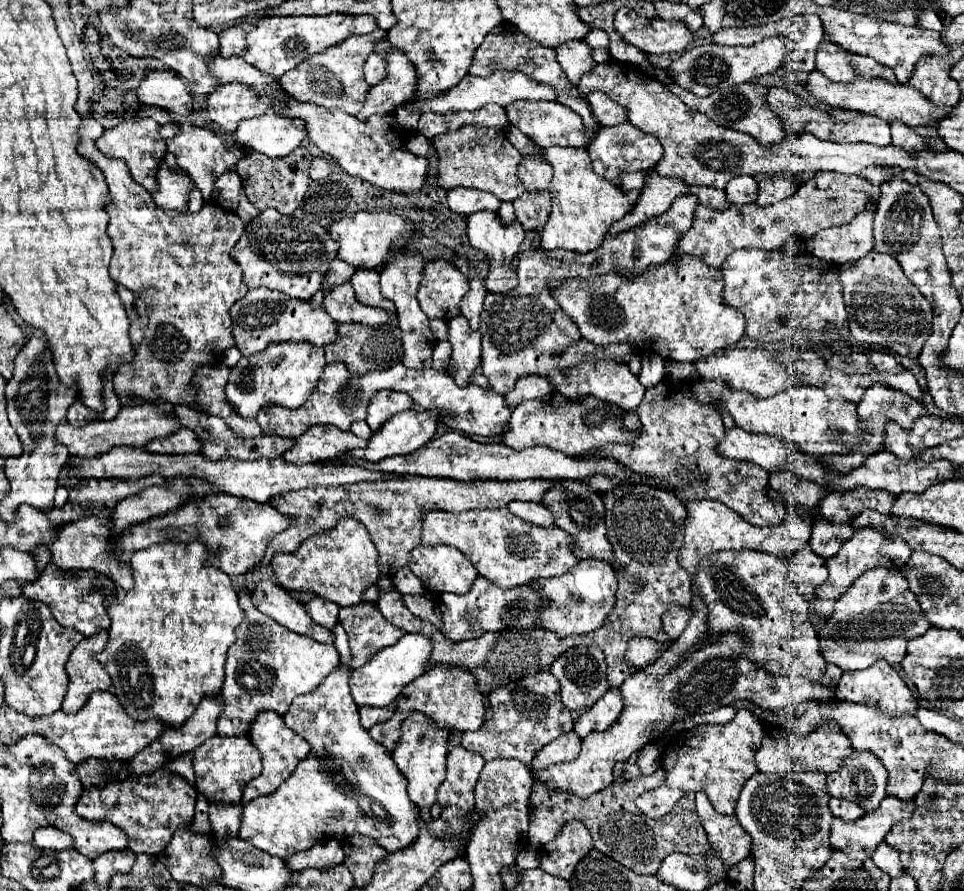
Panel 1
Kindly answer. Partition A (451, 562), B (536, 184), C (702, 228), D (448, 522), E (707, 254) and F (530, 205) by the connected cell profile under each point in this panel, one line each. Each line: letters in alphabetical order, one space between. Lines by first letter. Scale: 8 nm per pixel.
A
B
C E
D
F

